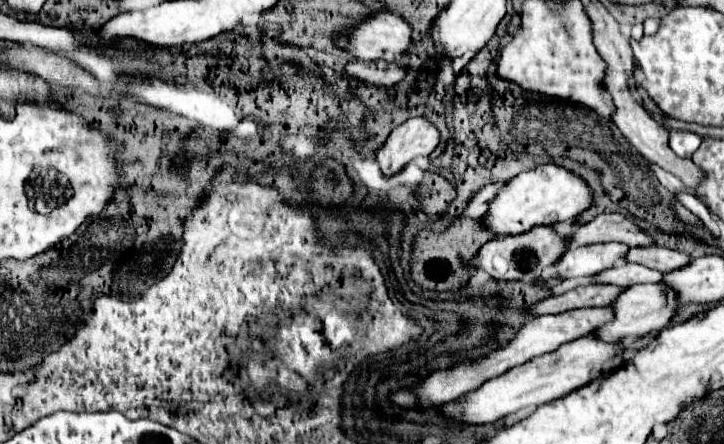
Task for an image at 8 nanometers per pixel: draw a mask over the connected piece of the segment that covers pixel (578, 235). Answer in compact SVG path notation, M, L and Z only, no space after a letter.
M622 213L598 215L594 221L584 223L576 231L572 231L570 241L576 241L578 245L610 243L610 241L626 243L630 247L650 247L650 245L654 245L654 237L648 231L642 231L638 225L634 225Z

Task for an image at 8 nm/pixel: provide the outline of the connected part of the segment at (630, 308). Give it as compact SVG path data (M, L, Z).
M654 283L654 285L632 285L628 287L616 303L612 303L614 307L614 321L610 321L610 325L602 325L602 329L596 331L598 337L602 337L602 341L624 341L624 339L640 339L652 331L660 331L664 329L672 317L678 313L680 305L684 301L678 297L678 293L666 285L666 283Z

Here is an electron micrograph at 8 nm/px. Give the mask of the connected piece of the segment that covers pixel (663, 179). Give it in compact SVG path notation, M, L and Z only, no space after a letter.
M652 165L652 171L654 171L654 175L658 177L658 181L668 189L668 191L672 191L672 193L682 193L682 191L686 191L686 193L690 193L690 195L695 196L697 199L703 202L701 197L699 197L694 189L686 189L684 185L682 185L682 181L680 179L676 179L674 175L670 175L670 173L666 173L666 171L662 171L660 167L656 167L656 165Z

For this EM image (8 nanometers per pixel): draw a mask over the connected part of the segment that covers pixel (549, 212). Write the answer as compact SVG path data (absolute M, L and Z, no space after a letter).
M554 163L538 165L532 171L516 175L492 201L490 209L484 217L484 223L492 229L496 237L500 235L520 235L536 225L552 225L558 221L572 221L582 211L590 209L594 203L594 191L588 187L588 183Z

